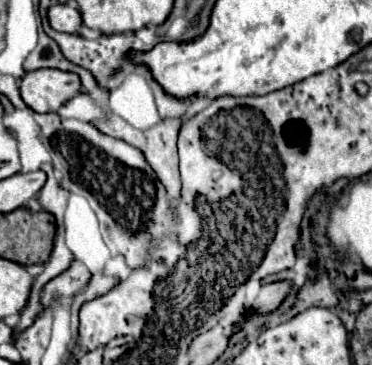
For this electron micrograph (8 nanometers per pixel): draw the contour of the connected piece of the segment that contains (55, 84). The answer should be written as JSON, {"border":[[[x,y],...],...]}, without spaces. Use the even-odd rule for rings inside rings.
{"border":[[[36,69],[20,79],[20,97],[36,113],[56,111],[64,101],[78,95],[78,91],[78,75],[60,69]]]}

